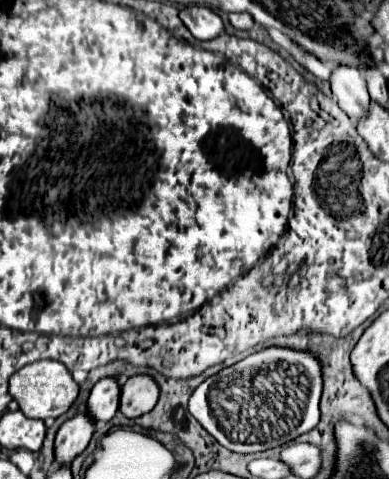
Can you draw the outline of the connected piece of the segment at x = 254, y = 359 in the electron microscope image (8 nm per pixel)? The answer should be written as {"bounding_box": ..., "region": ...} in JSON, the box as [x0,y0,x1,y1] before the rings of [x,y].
{"bounding_box":[189,347,321,453],"region":[[[269,347],[205,379],[189,399],[191,415],[223,447],[257,453],[287,445],[319,423],[321,365],[311,353]]]}

